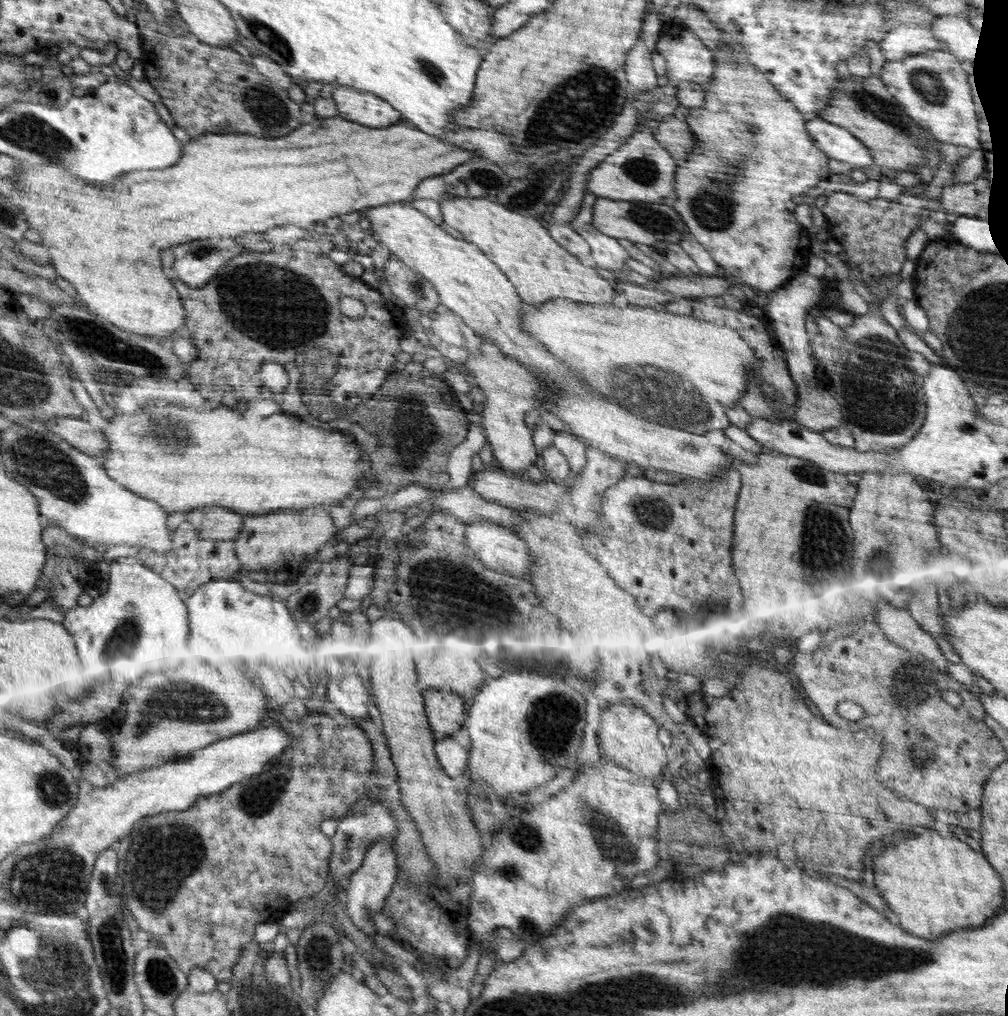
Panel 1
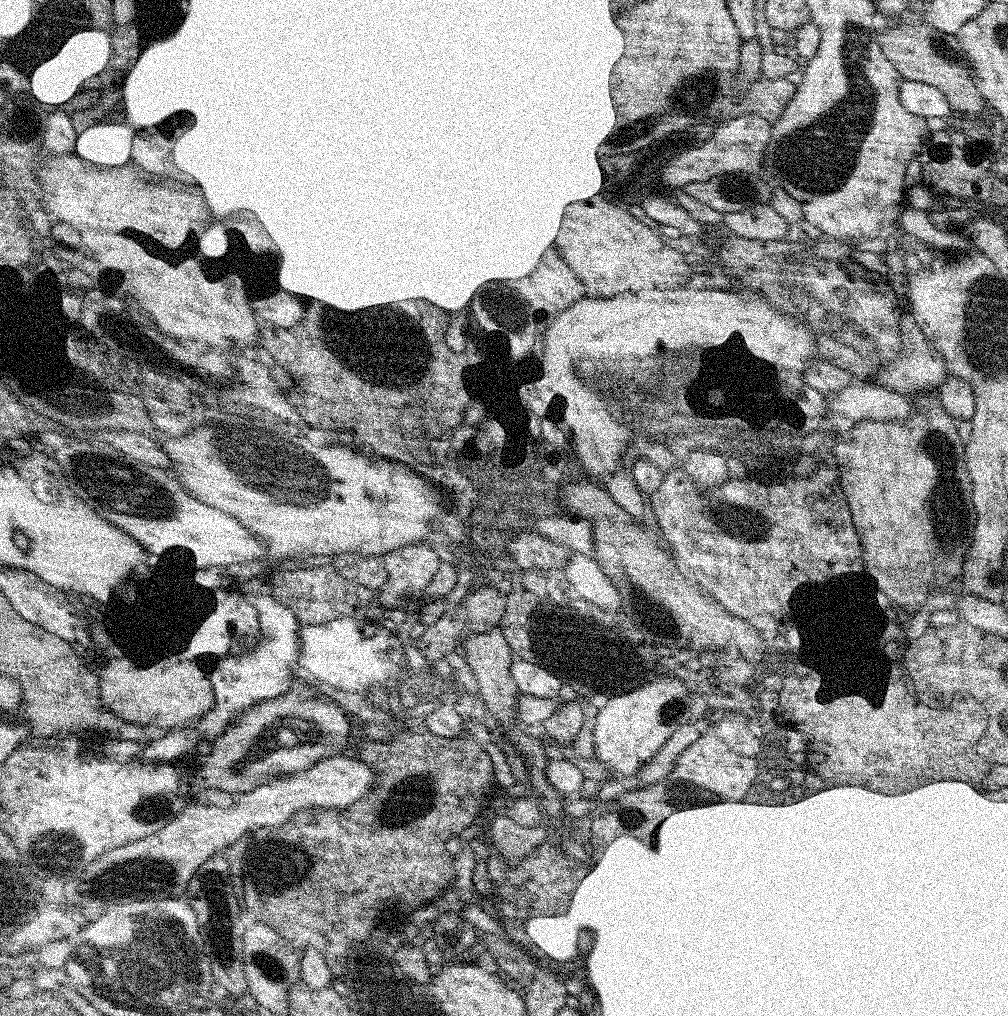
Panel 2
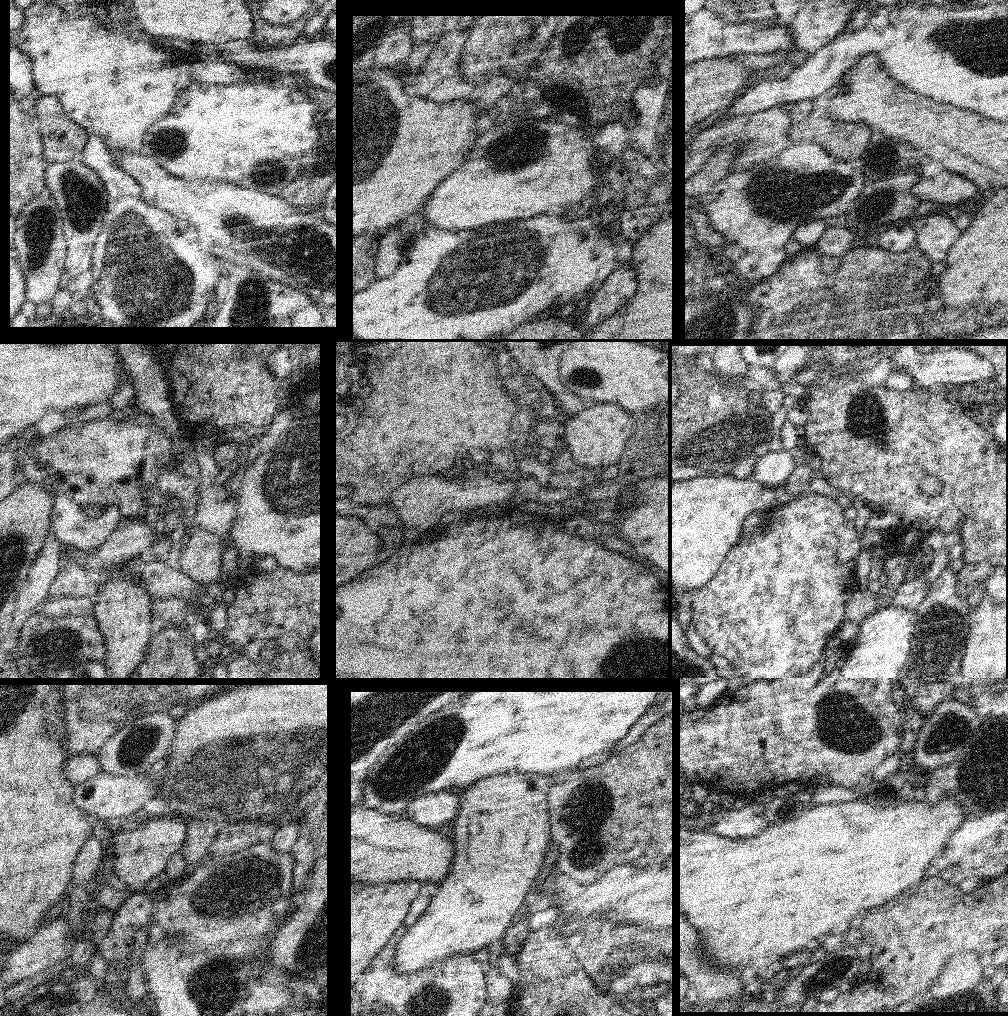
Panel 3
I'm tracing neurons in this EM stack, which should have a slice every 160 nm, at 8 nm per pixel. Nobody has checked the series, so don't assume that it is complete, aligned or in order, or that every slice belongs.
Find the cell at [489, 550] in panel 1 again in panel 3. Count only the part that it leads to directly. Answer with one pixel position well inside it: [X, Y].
[43, 570]

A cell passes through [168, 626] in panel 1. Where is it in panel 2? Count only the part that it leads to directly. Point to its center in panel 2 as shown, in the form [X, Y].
[241, 682]

